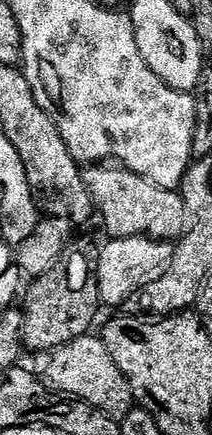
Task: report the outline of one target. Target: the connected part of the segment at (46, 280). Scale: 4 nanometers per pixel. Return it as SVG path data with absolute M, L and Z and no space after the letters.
M64 252L47 273L34 278L30 284L27 302L21 305L24 350L32 354L49 353L92 332L91 324L101 310L101 302L96 296L97 285L93 280L92 258L90 261L83 253Z

